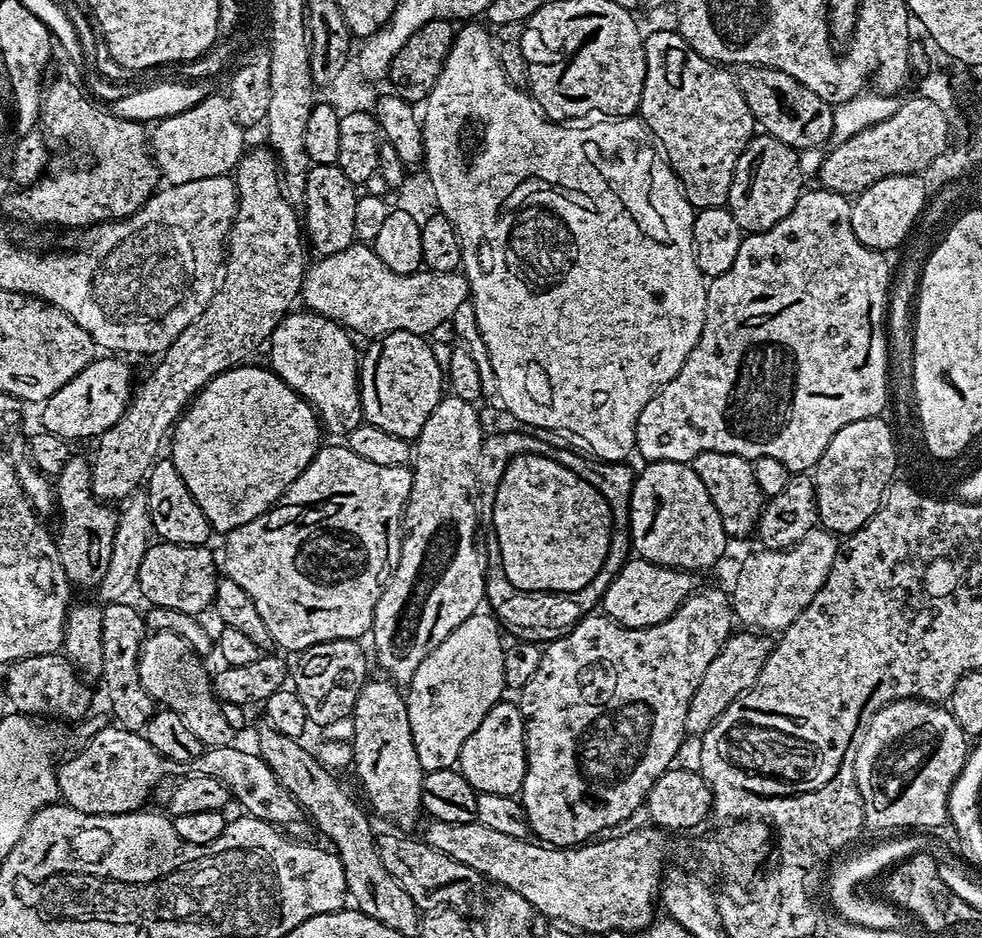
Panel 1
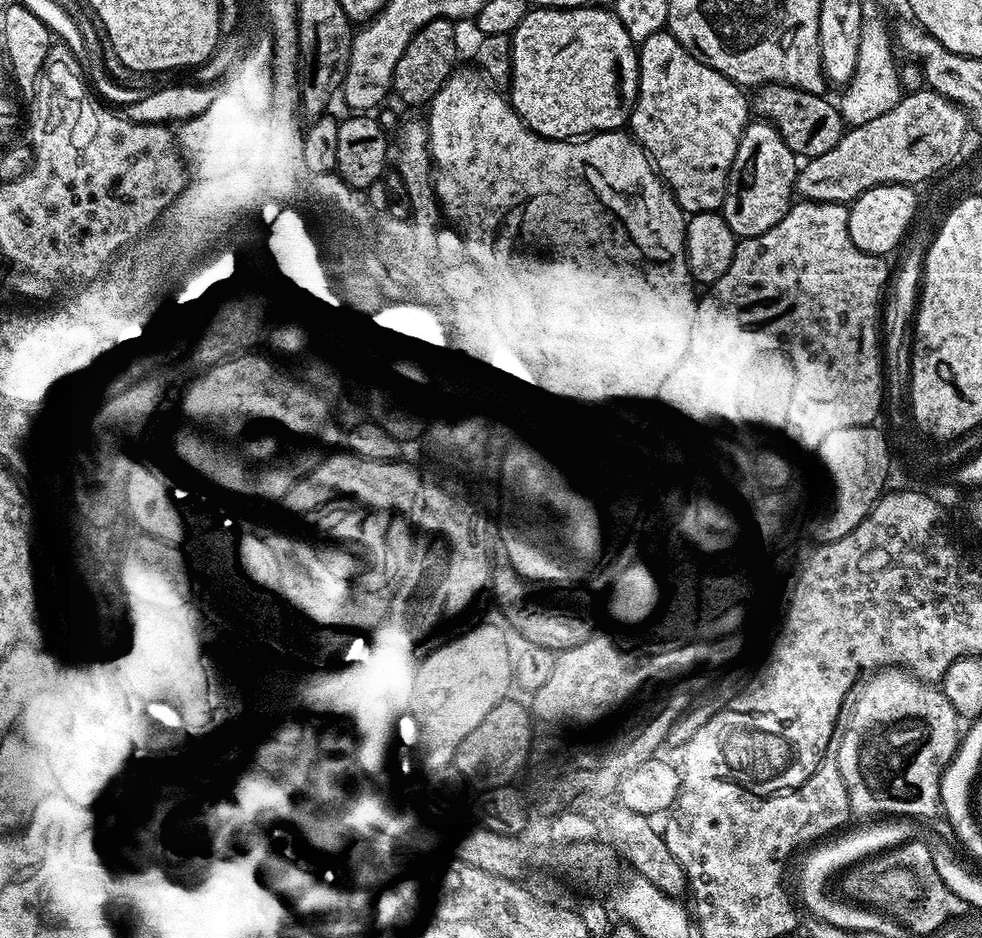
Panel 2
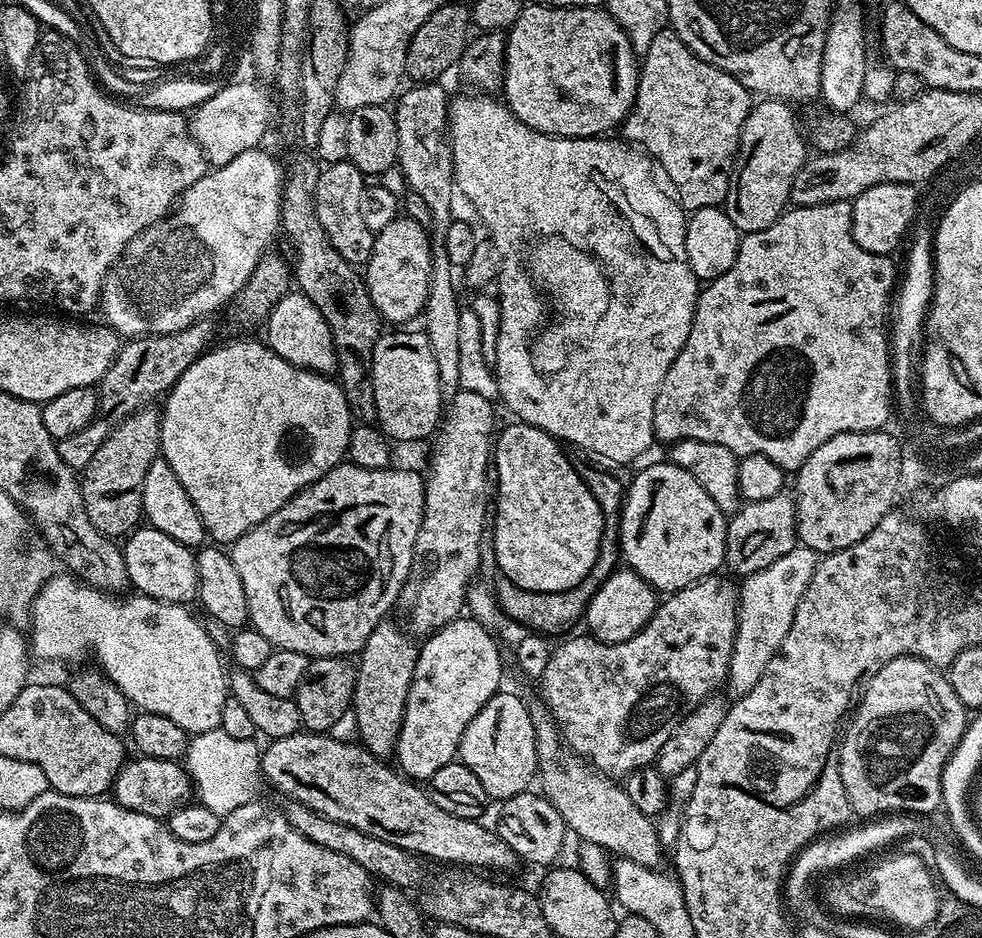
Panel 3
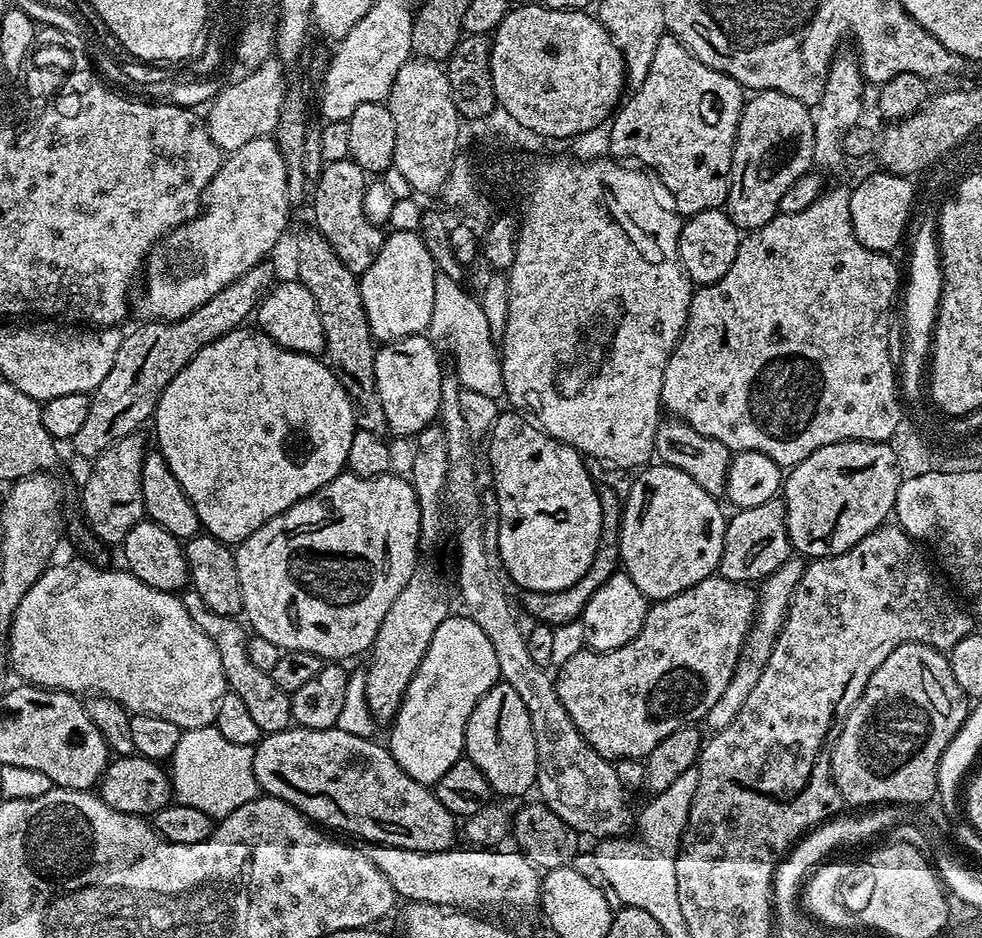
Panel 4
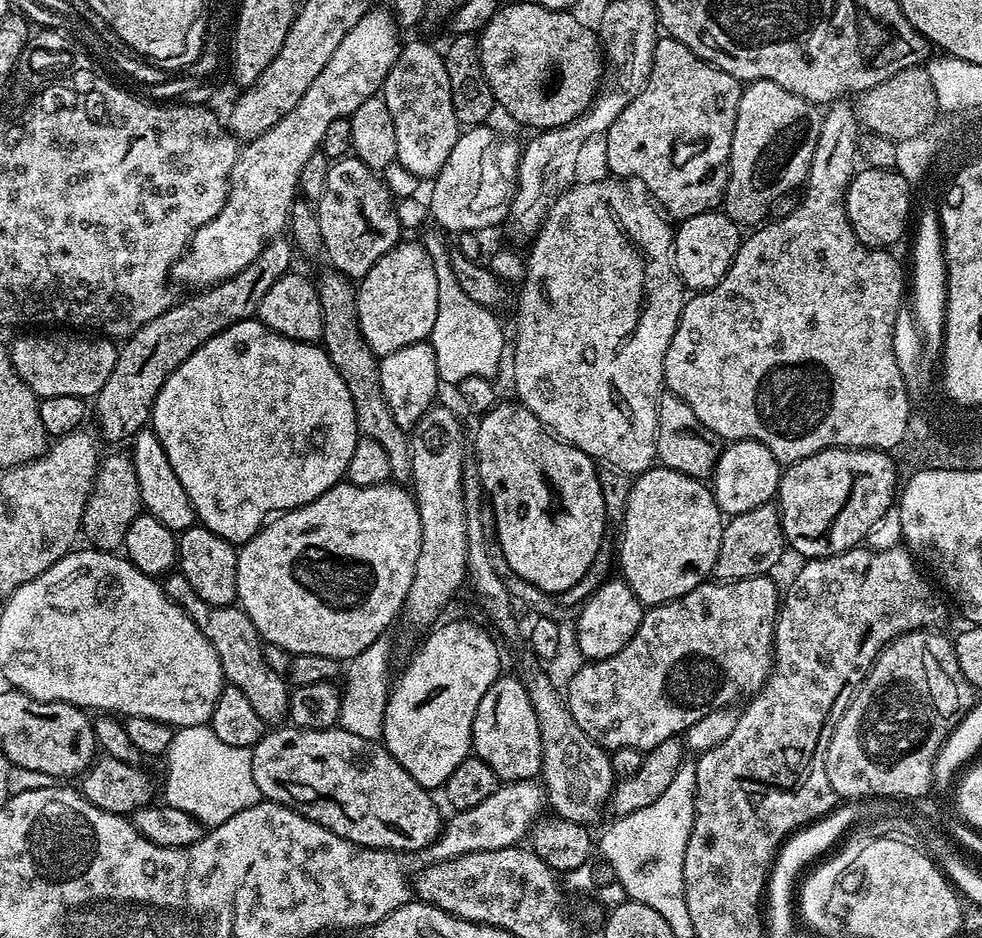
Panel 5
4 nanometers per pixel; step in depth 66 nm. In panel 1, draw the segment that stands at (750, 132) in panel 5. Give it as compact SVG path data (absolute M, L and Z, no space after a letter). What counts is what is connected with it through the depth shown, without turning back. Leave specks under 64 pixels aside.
M767 134L753 135L736 163L726 205L741 233L765 232L782 222L798 202L802 191L800 180L802 173L797 149Z

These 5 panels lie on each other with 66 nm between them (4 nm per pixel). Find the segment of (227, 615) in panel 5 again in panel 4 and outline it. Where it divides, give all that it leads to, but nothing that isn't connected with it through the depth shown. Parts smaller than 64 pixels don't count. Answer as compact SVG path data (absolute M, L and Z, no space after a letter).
M185 591L182 599L186 606L186 614L190 614L194 626L198 626L198 630L202 630L206 638L210 638L210 642L216 644L218 658L222 658L222 674L227 691L242 698L246 711L254 718L260 733L286 730L293 723L291 695L280 689L278 682L274 682L272 673L258 670L258 666L250 662L245 625L243 623L240 625L241 621L235 616L214 614L214 610L210 610L210 606L206 606L206 602L202 602L202 598L198 598L198 594L194 591Z

